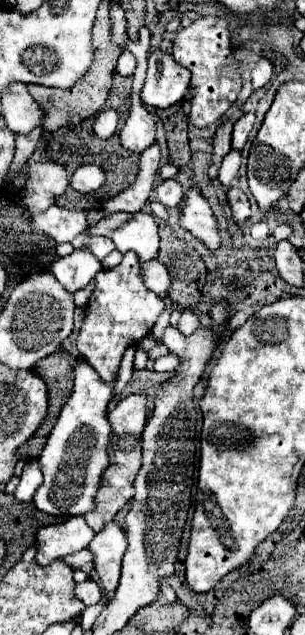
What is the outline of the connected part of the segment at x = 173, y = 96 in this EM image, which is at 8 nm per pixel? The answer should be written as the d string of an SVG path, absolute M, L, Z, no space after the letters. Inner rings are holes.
M152 51L148 55L146 83L142 89L142 103L166 109L184 99L190 85L190 71L174 61L166 51Z

